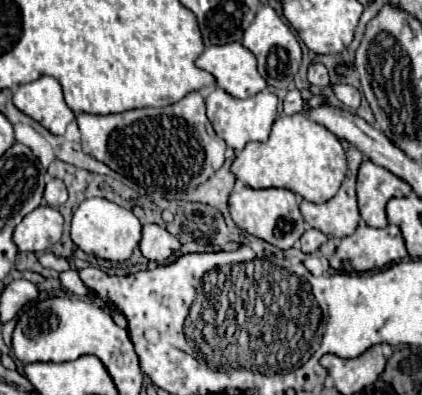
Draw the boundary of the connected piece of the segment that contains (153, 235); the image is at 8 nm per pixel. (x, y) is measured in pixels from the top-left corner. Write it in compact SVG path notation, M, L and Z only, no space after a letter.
M142 225L142 239L138 247L148 261L164 263L172 253L180 251L180 241L160 225Z

